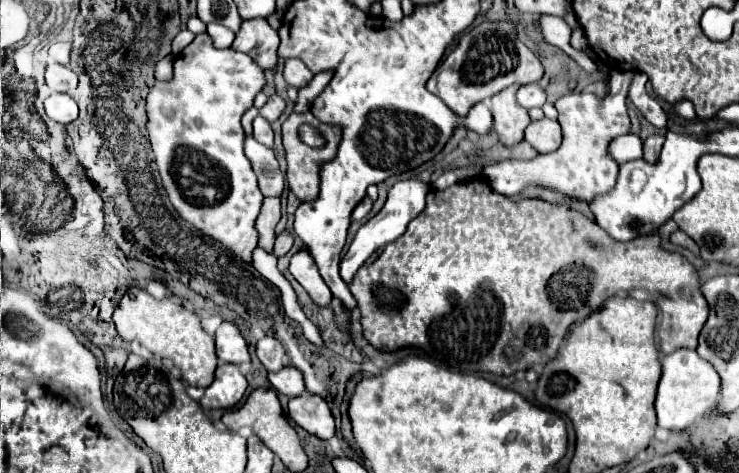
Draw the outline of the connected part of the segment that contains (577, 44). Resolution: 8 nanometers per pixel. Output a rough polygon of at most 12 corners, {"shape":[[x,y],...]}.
{"shape":[[580,27],[571,34],[571,45],[585,51],[588,40]]}

